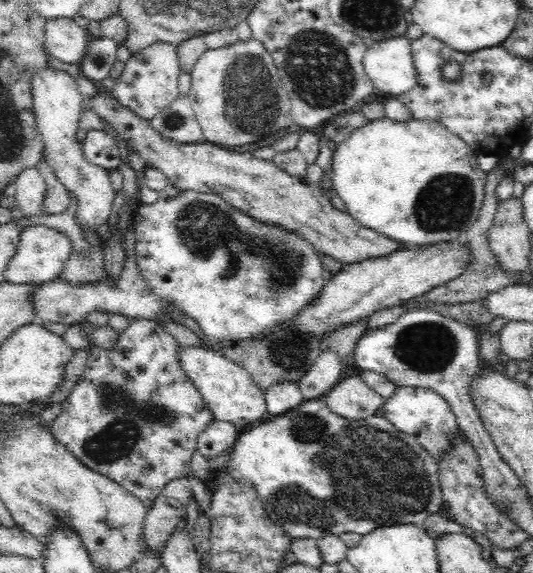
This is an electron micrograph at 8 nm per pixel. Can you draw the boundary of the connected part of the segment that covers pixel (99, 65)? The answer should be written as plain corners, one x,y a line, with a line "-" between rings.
109,38
90,39
83,57
82,67
80,67
84,73
83,77
97,84
105,77
109,77
110,69
117,62
117,49
119,47
120,45

